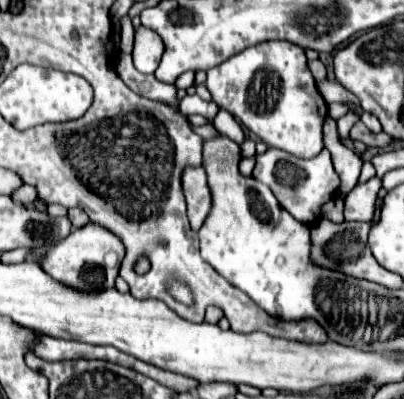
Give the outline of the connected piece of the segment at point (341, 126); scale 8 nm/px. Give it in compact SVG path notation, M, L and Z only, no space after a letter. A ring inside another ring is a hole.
M352 110L338 120L338 132L340 132L340 138L342 138L342 140L348 138L348 132L350 132L350 128L352 128L356 122L358 122L358 114L352 112Z

